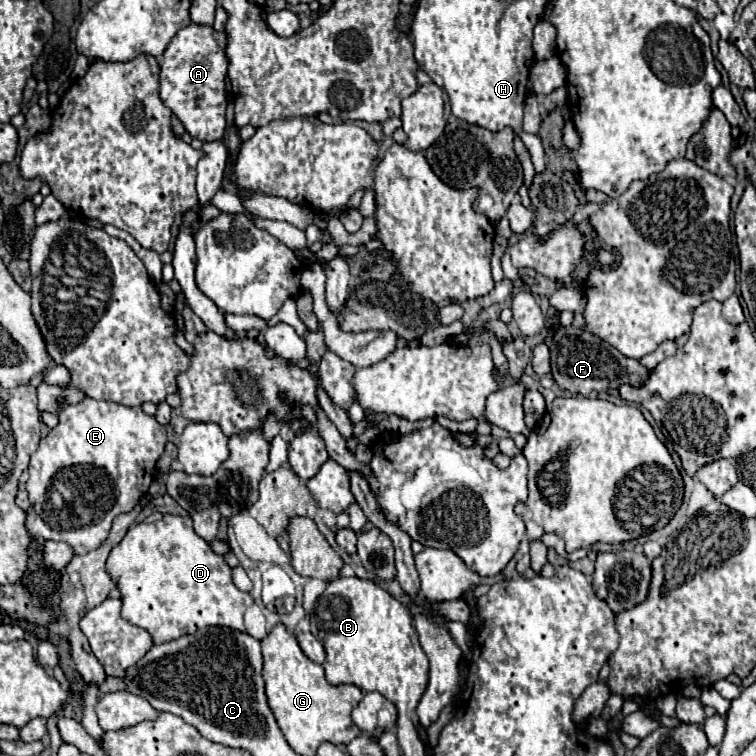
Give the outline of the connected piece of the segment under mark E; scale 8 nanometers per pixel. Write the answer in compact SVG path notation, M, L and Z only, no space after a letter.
M84 398L82 402L60 410L58 416L60 422L40 440L38 450L30 456L26 490L32 508L28 510L26 528L36 538L60 540L70 544L76 554L84 554L100 548L110 534L112 520L122 512L130 512L148 492L156 472L156 460L166 446L166 428L160 426L154 416L144 414L142 408L128 408L92 398Z

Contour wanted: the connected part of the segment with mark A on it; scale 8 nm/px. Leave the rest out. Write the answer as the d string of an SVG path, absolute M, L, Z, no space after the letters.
M190 24L176 32L176 36L170 40L168 48L160 58L160 98L172 110L172 114L178 116L186 132L202 142L220 140L226 130L226 74L228 74L226 44L228 44L226 32L218 32L214 26L206 24Z

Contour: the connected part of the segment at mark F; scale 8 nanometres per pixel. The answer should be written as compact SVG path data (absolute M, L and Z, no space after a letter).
M562 326L556 330L550 352L552 352L552 376L554 376L556 384L562 390L568 390L572 394L588 396L590 392L602 392L604 382L608 388L618 388L620 384L630 384L630 386L638 388L650 376L650 370L646 370L638 360L622 356L608 342L596 338L594 334L590 334L586 330L574 328L574 326L568 326L568 328Z

